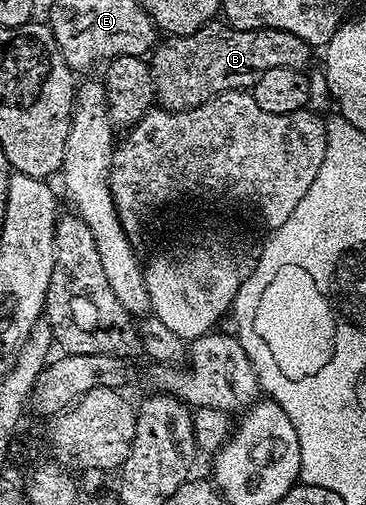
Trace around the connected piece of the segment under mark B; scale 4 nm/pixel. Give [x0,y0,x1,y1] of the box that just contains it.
[149,23,312,111]

